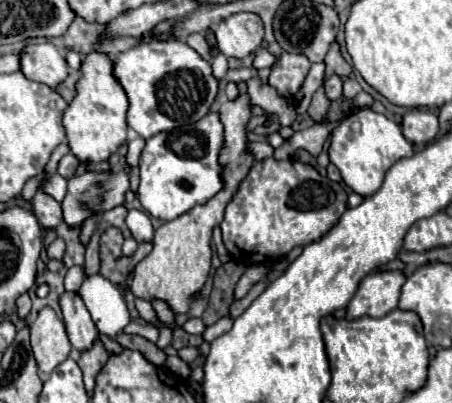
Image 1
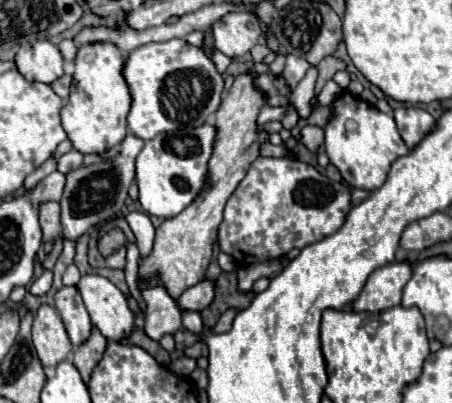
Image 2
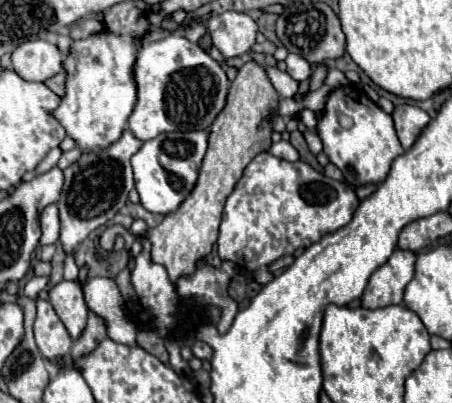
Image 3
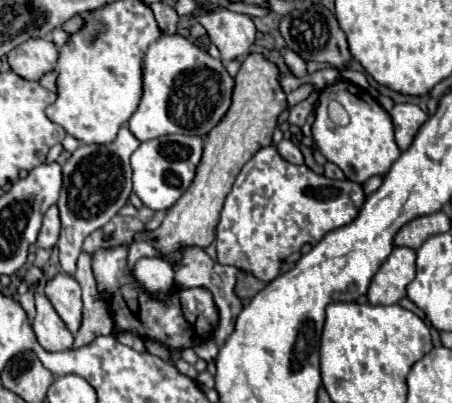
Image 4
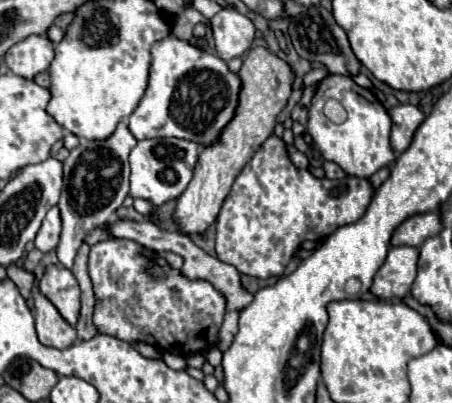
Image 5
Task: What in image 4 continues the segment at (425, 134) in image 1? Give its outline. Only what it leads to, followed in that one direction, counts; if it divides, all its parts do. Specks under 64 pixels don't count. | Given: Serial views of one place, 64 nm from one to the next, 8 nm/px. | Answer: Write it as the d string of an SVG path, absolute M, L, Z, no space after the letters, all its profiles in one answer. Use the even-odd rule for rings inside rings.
M396 104L390 110L390 116L392 116L392 122L394 122L396 144L402 150L406 150L412 144L420 126L428 120L428 114L422 112L420 106L416 106L416 104Z

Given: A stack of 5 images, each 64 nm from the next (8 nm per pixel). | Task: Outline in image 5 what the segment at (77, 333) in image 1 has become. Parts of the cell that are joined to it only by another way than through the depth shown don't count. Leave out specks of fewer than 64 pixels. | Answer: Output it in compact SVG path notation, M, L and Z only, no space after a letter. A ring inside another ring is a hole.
M48 266L40 280L40 292L56 306L70 326L76 326L80 314L80 288L70 270L64 266Z

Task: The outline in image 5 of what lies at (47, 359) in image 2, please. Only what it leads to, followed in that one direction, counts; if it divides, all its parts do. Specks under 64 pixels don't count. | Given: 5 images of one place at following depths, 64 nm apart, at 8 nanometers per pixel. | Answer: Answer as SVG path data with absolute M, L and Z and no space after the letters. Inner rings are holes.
M38 290L34 292L34 320L38 340L50 348L68 348L76 342L76 330L60 316L54 304L42 296Z

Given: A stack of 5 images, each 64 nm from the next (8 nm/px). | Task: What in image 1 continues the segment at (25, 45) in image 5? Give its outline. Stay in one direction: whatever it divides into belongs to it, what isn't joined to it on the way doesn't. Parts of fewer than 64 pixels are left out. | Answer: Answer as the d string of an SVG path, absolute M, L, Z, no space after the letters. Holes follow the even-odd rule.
M50 42L26 46L20 52L22 56L22 72L28 80L42 82L50 88L58 88L68 76L68 64L60 48Z

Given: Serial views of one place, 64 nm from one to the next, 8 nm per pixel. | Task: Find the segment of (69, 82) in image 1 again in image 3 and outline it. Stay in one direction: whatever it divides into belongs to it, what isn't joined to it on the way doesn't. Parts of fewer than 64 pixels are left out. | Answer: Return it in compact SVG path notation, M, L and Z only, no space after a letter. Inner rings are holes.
M62 70L60 74L56 74L56 76L52 76L52 78L48 78L46 82L44 82L52 92L56 92L58 96L64 96L64 84L66 84L66 72Z

